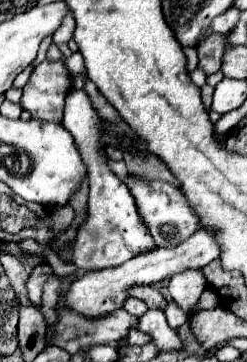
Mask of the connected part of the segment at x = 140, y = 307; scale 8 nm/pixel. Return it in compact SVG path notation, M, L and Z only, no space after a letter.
M129 297L125 303L123 303L123 309L131 315L143 315L147 311L147 305L135 297Z

